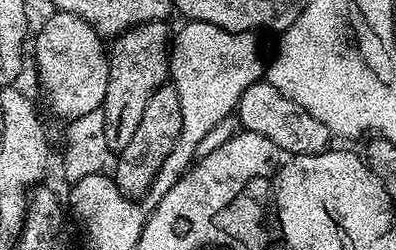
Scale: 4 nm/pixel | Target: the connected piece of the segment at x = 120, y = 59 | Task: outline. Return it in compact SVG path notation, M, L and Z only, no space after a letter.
M166 21L146 22L118 35L109 46L109 80L102 108L105 114L105 140L111 152L120 152L140 127L149 98L168 81L169 34Z

